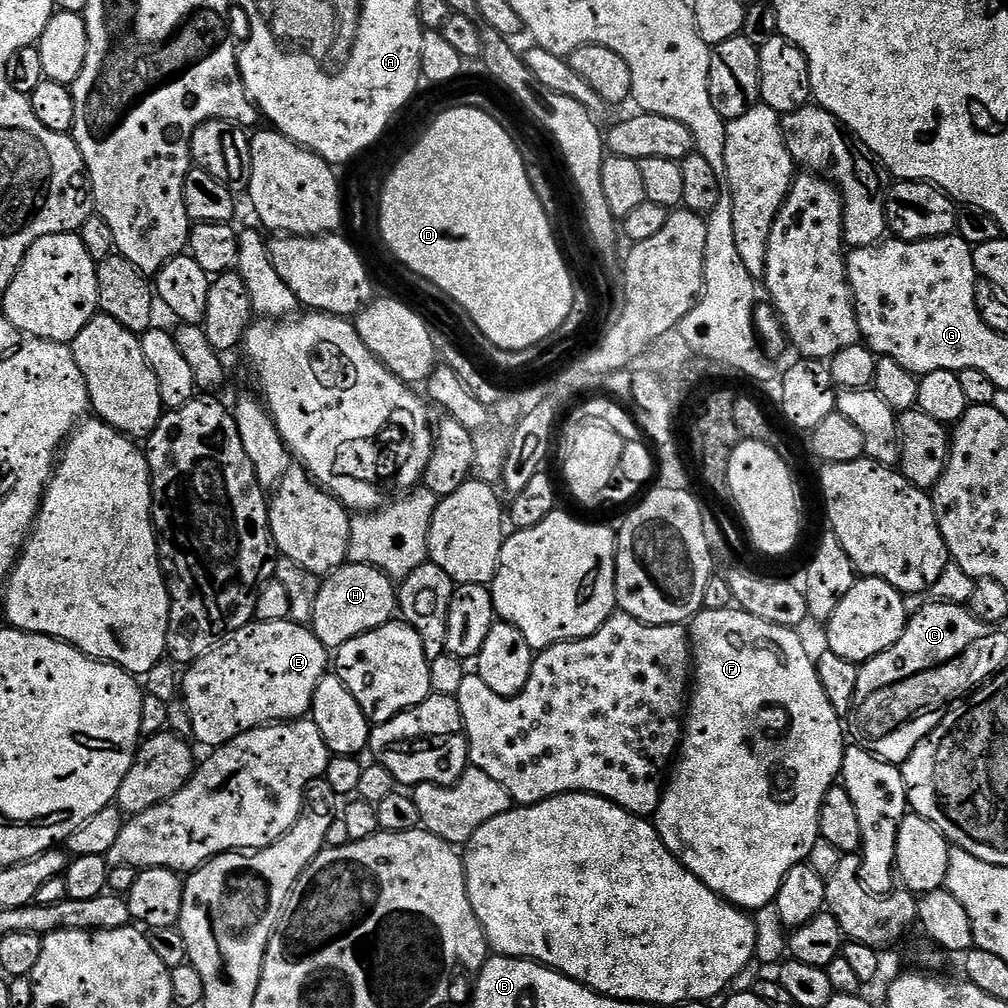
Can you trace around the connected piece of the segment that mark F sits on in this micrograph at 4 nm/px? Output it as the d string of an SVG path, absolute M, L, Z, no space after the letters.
M735 606L722 610L704 608L690 621L690 656L694 661L694 683L686 704L686 723L682 728L678 759L675 761L670 783L663 789L660 804L654 813L654 823L662 842L676 855L676 859L689 872L693 872L711 892L716 892L722 899L729 904L735 904L741 910L757 910L773 903L784 881L784 875L795 864L807 861L820 839L822 798L826 798L826 794L837 783L844 766L846 728L845 725L844 728L840 725L843 724L842 718L836 713L834 706L830 706L826 690L822 690L813 653L808 653L800 634L795 628L783 628L774 626L774 622L762 622L762 618L754 618L754 614Z

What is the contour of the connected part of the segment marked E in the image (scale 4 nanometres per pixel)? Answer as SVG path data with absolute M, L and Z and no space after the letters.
M291 618L287 620L279 620L278 622L266 622L265 620L253 619L251 624L242 626L227 640L220 643L217 648L207 652L202 659L194 661L187 665L186 671L182 676L182 702L186 706L186 710L190 714L190 722L192 723L192 736L197 745L205 744L208 750L221 748L222 745L230 743L234 738L238 738L243 732L249 732L255 728L265 727L273 722L291 722L307 717L312 707L312 699L314 698L314 690L318 686L318 682L322 679L330 668L330 652L325 648L322 642L318 642L316 635L312 633L311 627L303 624L295 624Z

